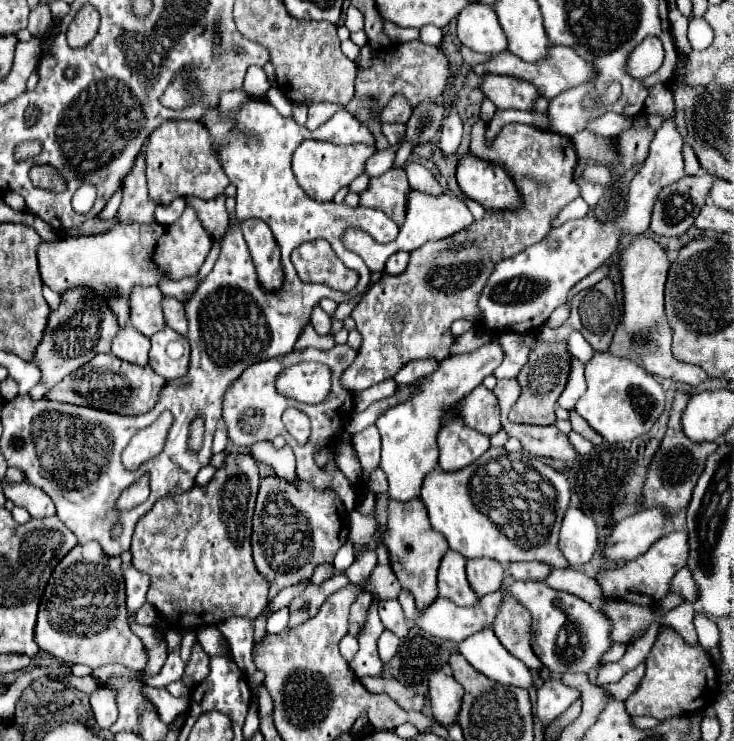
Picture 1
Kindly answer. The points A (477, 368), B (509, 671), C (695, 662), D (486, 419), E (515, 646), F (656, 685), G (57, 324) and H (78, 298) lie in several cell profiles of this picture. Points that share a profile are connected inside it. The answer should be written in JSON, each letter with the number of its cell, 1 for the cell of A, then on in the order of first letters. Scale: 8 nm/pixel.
{"A":1,"B":2,"C":3,"D":4,"E":5,"F":3,"G":6,"H":6}

